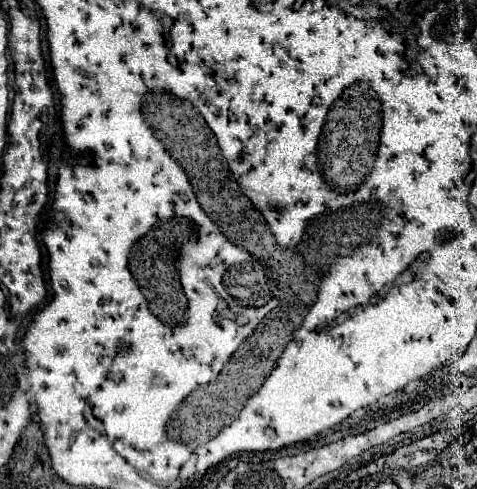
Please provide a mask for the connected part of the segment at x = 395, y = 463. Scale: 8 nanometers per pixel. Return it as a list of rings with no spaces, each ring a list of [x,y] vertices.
[[[439,432],[439,434],[425,436],[385,456],[385,466],[391,470],[413,470],[417,466],[425,466],[435,460],[435,451],[443,452],[453,440],[455,436],[451,432]]]

